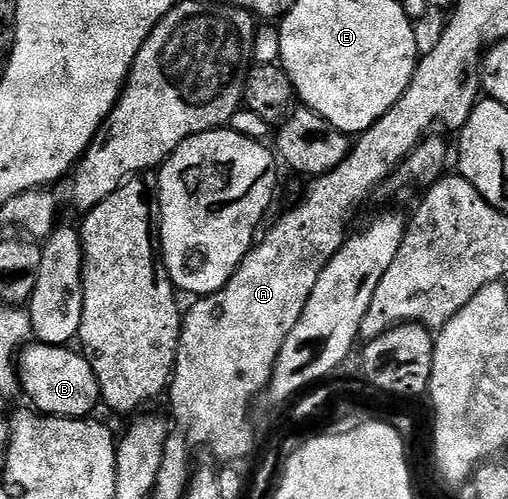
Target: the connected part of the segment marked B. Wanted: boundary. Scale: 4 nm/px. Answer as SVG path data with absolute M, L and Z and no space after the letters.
M33 343L26 346L18 356L17 370L20 388L40 414L53 415L63 419L88 418L94 414L102 395L97 385L96 374L85 355L73 352L69 347L45 346Z

